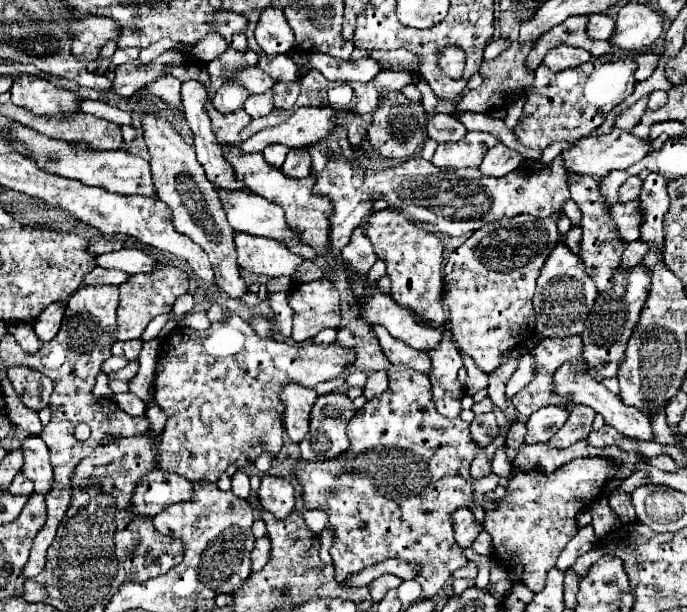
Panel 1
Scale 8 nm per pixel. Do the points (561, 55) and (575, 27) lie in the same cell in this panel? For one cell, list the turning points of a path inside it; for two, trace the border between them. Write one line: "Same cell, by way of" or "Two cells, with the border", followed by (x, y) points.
Two cells, with the border (543, 63), (546, 52), (550, 48), (561, 45), (583, 48), (583, 50), (588, 50), (594, 58)

